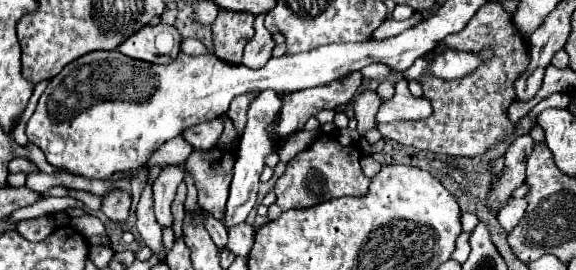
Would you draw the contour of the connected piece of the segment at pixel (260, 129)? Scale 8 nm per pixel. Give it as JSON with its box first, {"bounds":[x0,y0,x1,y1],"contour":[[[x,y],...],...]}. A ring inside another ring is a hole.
{"bounds":[224,90,282,228],"contour":[[[262,90],[250,102],[246,128],[244,128],[244,134],[240,136],[240,140],[238,140],[234,178],[232,178],[232,184],[230,184],[230,198],[228,198],[228,204],[226,204],[224,226],[228,226],[228,228],[244,222],[246,216],[250,214],[250,210],[256,204],[256,192],[258,192],[258,184],[260,184],[260,174],[262,174],[262,170],[266,166],[266,158],[274,152],[274,142],[272,142],[268,130],[274,124],[280,108],[282,108],[282,100],[278,98],[278,92],[274,92],[274,90]]]}

